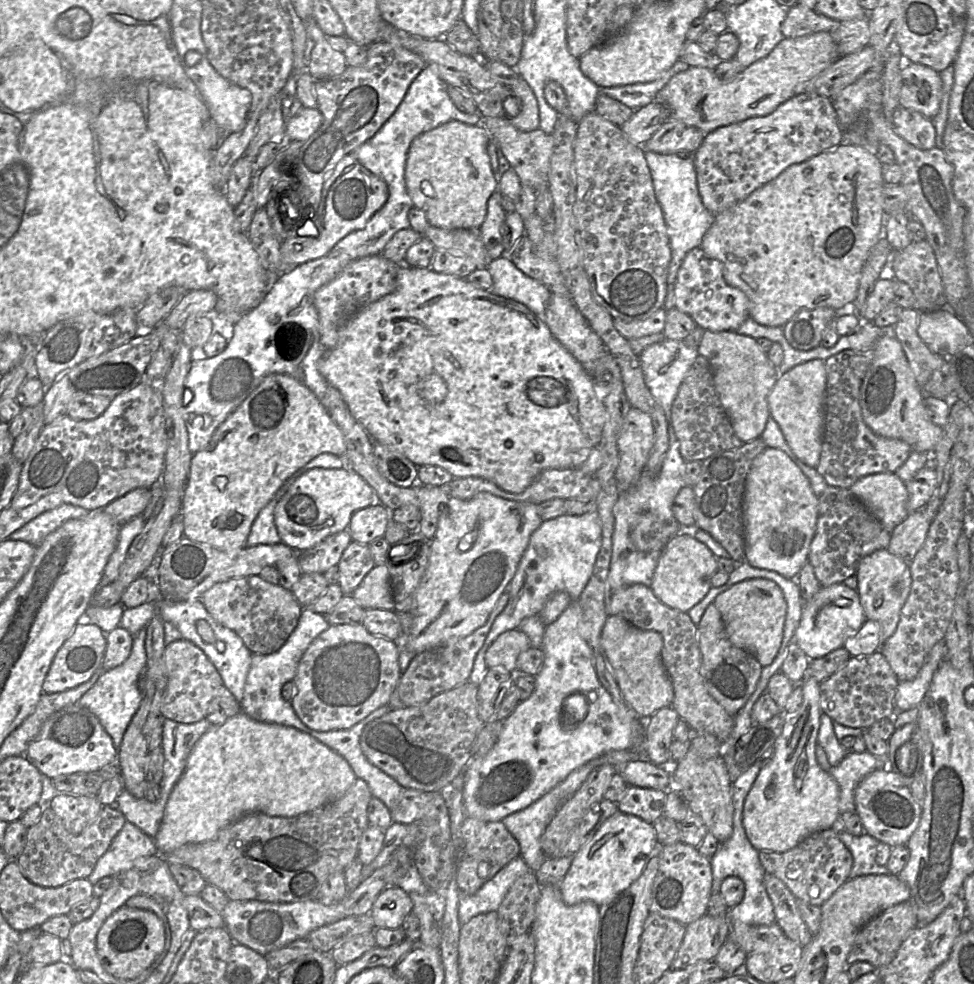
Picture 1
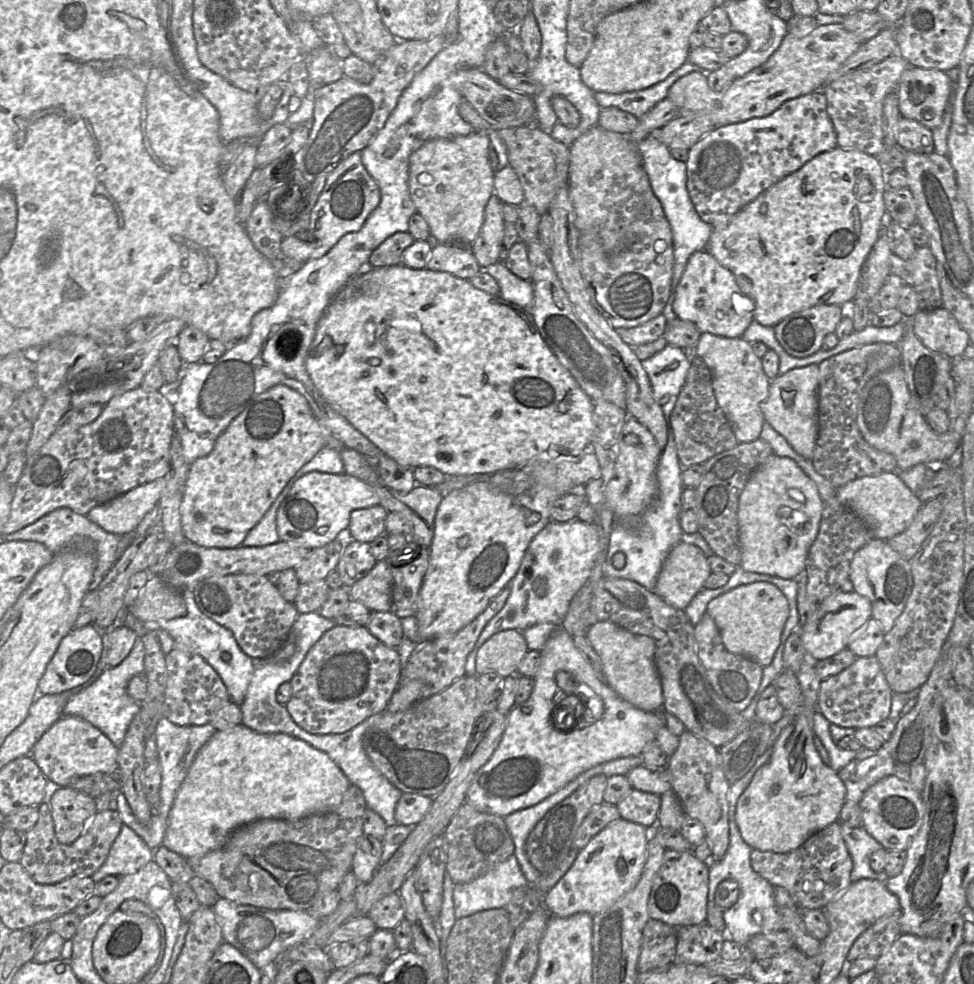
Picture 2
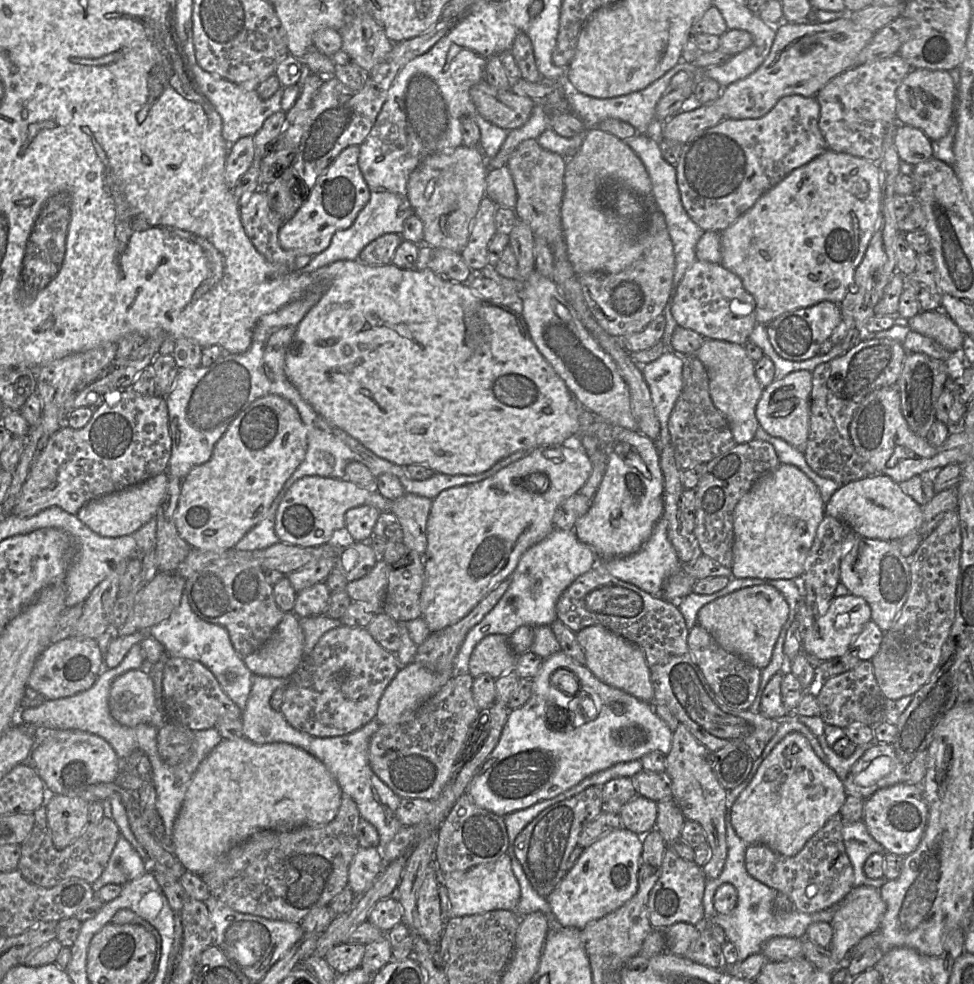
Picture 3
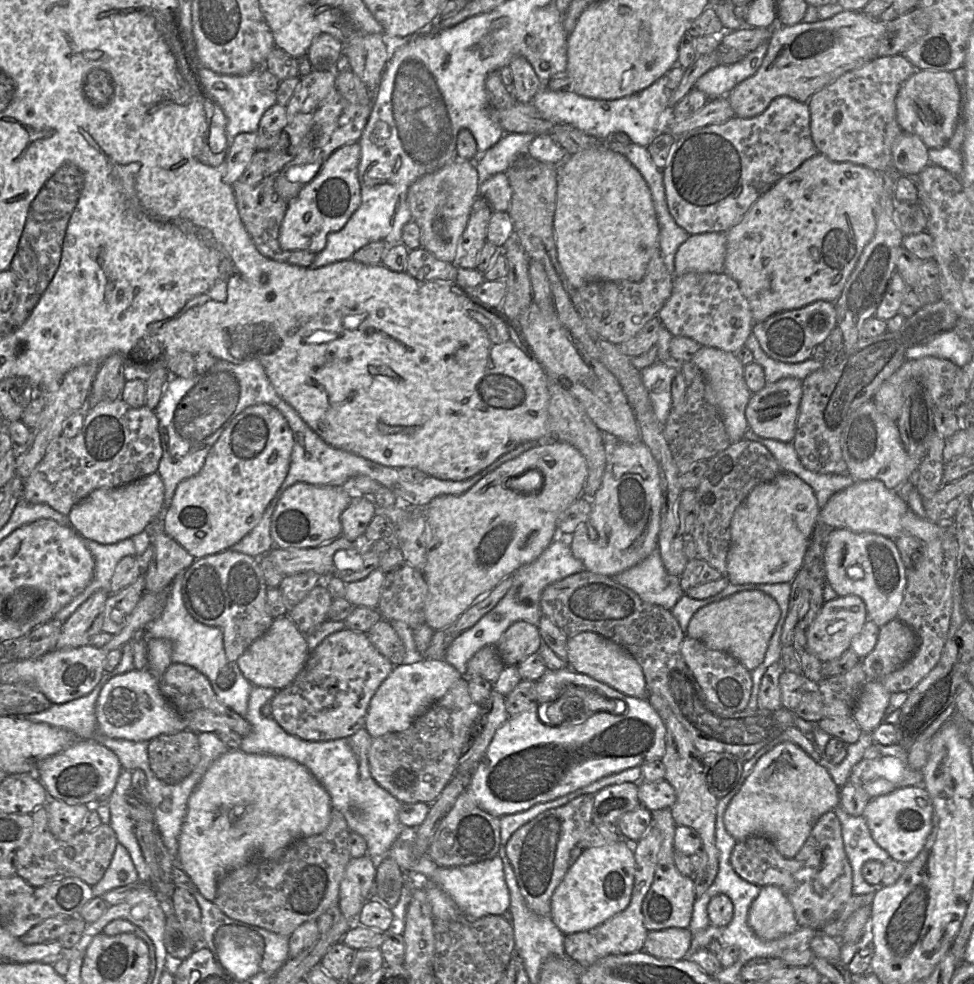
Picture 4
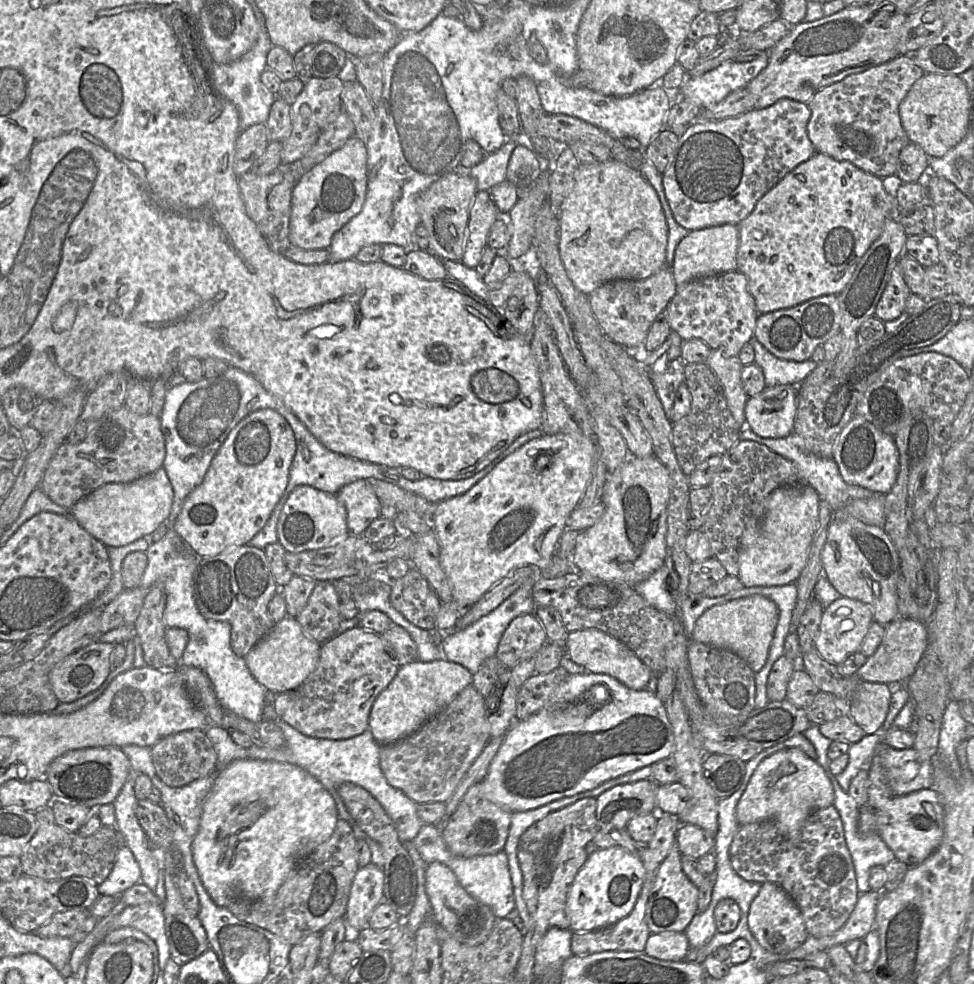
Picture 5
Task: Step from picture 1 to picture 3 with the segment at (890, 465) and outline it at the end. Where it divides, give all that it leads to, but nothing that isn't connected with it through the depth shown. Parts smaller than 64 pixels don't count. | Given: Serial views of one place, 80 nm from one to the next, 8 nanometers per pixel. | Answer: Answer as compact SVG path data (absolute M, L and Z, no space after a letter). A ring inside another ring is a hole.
M890 338L859 341L850 350L812 371L809 409L809 434L803 455L809 467L819 476L840 485L875 476L875 468L855 450L849 434L854 412L875 390L895 385L907 352L903 345Z

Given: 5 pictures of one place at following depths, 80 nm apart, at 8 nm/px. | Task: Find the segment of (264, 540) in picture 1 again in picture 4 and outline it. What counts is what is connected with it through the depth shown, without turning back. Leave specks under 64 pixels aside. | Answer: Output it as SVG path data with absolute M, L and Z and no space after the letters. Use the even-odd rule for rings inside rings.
M279 491L265 510L258 525L248 533L242 540L230 547L230 549L253 557L259 557L274 547L271 536L271 522L273 513L284 491Z

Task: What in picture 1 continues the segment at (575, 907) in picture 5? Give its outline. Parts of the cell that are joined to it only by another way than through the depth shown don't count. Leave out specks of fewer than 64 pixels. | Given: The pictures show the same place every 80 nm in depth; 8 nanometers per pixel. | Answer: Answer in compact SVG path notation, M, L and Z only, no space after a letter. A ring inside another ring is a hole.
M618 810L573 856L571 866L558 884L563 902L575 905L592 901L601 906L612 901L641 875L658 847L653 824Z

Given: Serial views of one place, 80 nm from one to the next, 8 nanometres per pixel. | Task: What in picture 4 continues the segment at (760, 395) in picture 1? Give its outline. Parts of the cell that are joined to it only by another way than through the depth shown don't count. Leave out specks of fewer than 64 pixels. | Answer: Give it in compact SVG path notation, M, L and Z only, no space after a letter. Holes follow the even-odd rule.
M702 346L695 354L693 361L704 373L706 379L706 396L722 412L725 421L727 435L732 443L744 438L749 428L745 411L752 392L749 390L744 379L744 365L737 355L724 350Z

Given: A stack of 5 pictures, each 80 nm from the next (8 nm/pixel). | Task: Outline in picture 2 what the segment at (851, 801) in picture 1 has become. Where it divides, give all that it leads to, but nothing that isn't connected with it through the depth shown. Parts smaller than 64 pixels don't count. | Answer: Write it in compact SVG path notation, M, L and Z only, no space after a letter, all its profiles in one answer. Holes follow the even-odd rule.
M885 743L879 750L863 748L838 773L846 788L846 801L859 803L865 791L879 780L896 775L896 768Z

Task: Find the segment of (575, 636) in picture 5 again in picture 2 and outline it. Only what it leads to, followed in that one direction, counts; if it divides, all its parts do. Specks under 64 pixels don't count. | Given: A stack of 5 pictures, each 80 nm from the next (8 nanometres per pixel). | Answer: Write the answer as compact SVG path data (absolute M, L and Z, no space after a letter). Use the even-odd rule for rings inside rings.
M609 621L590 626L586 636L601 659L603 680L607 685L633 706L646 712L660 712L664 698L654 661L654 640L649 636L633 634Z

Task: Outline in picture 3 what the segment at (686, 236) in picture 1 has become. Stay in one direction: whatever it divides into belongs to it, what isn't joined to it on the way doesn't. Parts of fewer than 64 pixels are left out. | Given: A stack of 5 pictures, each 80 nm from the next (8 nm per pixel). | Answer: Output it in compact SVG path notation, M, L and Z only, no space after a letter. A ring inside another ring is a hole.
M655 132L648 134L636 133L633 137L623 141L636 153L646 169L646 172L651 181L652 195L655 205L664 215L667 230L673 244L675 263L673 284L670 296L662 313L665 317L665 329L661 341L663 342L666 351L671 349L670 342L672 334L677 326L677 323L671 314L671 305L675 296L675 290L679 282L681 281L686 269L696 260L695 247L699 238L704 233L704 230L702 230L697 224L693 222L693 220L689 217L689 215L683 208L676 181L675 166L666 162L662 157L658 144L658 136L655 134Z

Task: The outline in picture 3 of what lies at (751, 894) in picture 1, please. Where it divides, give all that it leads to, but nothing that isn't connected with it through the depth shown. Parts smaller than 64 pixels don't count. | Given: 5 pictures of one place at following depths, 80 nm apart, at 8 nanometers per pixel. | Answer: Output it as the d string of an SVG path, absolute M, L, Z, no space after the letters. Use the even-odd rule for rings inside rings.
M767 753L765 756L759 756L757 759L755 759L746 779L734 789L727 791L725 811L727 841L726 862L721 874L715 879L707 880L705 885L706 921L703 922L701 927L708 928L711 925L720 926L725 932L726 941L732 942L737 948L737 962L742 962L751 955L761 953L763 944L770 938L783 936L801 939L806 937L807 929L812 923L827 922L830 924L834 914L839 908L838 904L825 910L810 914L799 912L796 909L787 914L778 914L774 912L773 907L773 901L778 892L775 889L772 889L754 879L746 870L745 852L748 845L745 844L743 840L736 834L731 824L730 813L735 800L749 785L755 773L757 772L758 767L769 754L770 753ZM725 883L730 883L736 888L737 904L729 914L716 914L716 910L713 905L714 895L718 887Z

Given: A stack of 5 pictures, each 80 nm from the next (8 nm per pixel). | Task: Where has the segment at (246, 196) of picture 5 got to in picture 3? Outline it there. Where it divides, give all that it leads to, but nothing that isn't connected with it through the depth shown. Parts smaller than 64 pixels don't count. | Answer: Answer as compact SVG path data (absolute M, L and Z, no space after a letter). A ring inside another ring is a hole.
M263 187L248 196L239 211L246 235L268 261L290 271L302 271L309 264L312 256L280 246L279 229L283 222L271 208Z

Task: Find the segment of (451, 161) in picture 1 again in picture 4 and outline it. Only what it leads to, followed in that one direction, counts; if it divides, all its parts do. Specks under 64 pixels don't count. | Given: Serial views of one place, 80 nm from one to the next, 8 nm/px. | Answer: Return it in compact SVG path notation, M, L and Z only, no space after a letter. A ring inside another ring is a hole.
M457 159L420 177L409 188L407 202L413 220L421 229L421 246L438 259L451 263L456 260L472 206L480 195L480 185L475 160Z

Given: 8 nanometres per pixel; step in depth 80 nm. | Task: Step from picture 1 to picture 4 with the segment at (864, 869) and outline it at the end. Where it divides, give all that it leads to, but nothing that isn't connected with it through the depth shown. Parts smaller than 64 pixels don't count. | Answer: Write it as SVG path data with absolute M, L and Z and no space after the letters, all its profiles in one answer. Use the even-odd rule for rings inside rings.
M842 806L835 809L835 814L841 822L844 847L853 870L852 893L864 895L877 892L882 885L870 885L863 876L862 868L871 860L885 863L891 858L889 853L874 841L863 816L851 816Z

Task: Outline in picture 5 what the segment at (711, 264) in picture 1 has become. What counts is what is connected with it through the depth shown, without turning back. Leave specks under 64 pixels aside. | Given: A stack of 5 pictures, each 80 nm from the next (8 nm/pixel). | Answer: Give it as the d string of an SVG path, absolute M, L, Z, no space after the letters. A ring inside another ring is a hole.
M738 270L691 280L677 288L666 307L667 320L673 332L683 341L699 339L711 350L737 356L741 348L754 336L759 313L747 288L744 274Z

